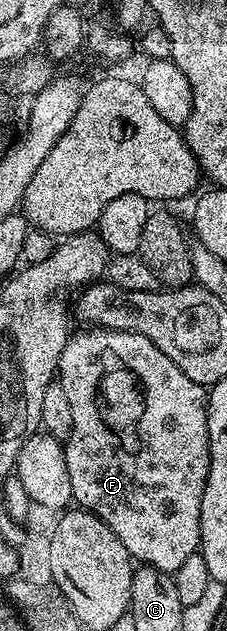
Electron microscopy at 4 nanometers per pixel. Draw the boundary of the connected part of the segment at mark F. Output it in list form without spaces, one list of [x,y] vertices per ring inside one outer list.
[[[104,327],[79,329],[68,339],[61,353],[57,382],[65,389],[65,397],[69,397],[69,406],[73,409],[73,433],[65,441],[65,465],[69,465],[69,485],[72,500],[82,510],[92,511],[98,519],[105,521],[117,537],[121,537],[121,545],[131,554],[132,560],[140,564],[156,567],[168,573],[181,569],[181,564],[190,555],[199,551],[199,530],[201,529],[201,497],[205,493],[205,481],[209,477],[211,454],[209,453],[209,425],[207,424],[208,392],[197,381],[189,381],[149,337],[141,337],[141,333],[128,331],[107,331]]]

